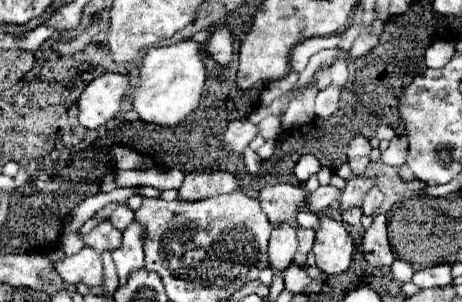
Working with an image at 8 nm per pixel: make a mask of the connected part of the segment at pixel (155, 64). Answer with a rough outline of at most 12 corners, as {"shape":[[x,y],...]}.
{"shape":[[191,38],[147,50],[133,108],[175,126],[207,76]]}

